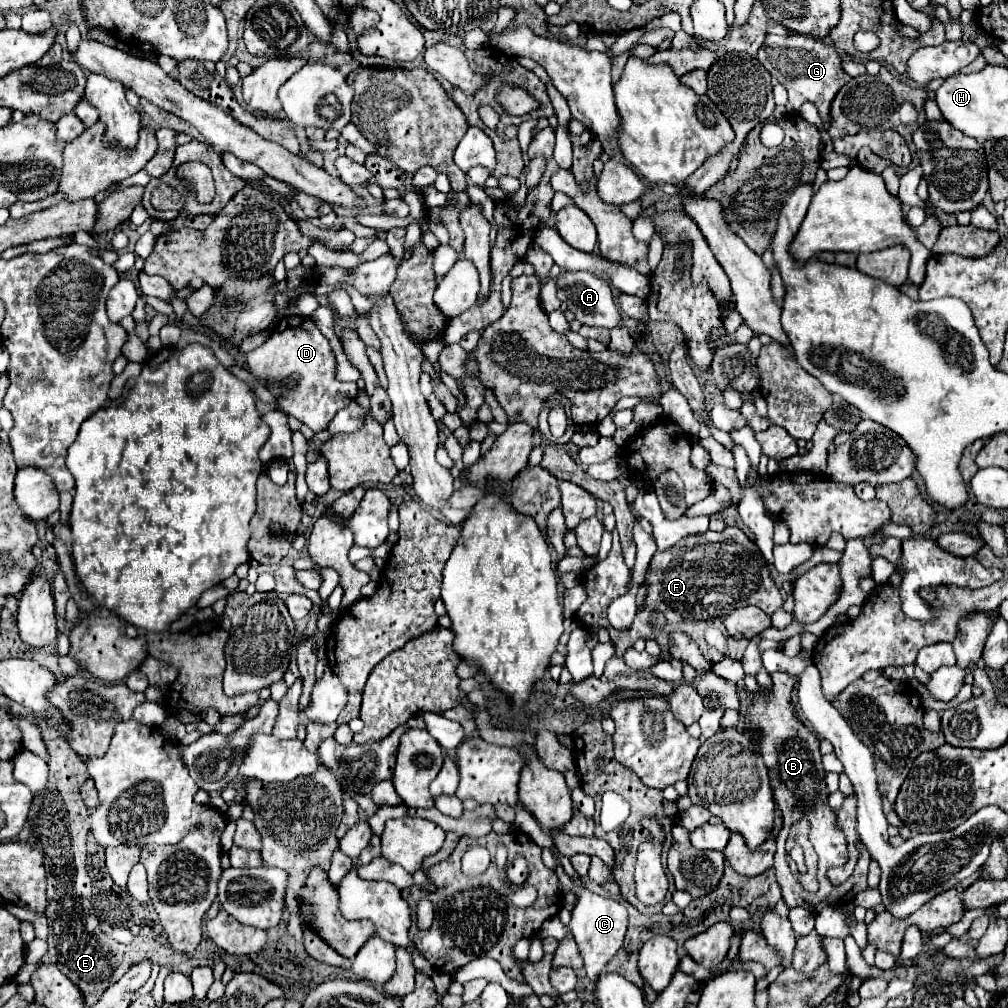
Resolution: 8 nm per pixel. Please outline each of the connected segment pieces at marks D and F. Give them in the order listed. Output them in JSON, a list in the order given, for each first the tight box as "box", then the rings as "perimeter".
[{"box":[246,317,358,431],"perimeter":[[[310,317],[280,319],[274,331],[270,333],[268,341],[262,347],[246,353],[246,365],[248,371],[264,383],[284,383],[284,379],[292,379],[292,375],[298,375],[296,387],[284,387],[282,395],[276,399],[276,405],[278,411],[296,417],[298,421],[306,423],[312,431],[326,429],[334,413],[352,403],[358,391],[356,383],[344,383],[336,379],[336,357],[330,349],[328,339],[318,331]]]},{"box":[644,527,784,663],"perimeter":[[[726,527],[722,533],[706,531],[706,533],[688,535],[680,539],[674,547],[656,553],[646,573],[646,585],[648,593],[644,603],[650,605],[644,609],[644,621],[648,621],[648,613],[652,609],[660,609],[668,617],[666,637],[674,631],[686,633],[700,647],[702,655],[712,663],[722,661],[726,657],[742,659],[748,643],[736,643],[728,637],[728,653],[720,653],[714,647],[710,647],[704,639],[706,623],[724,629],[722,625],[724,617],[738,607],[758,605],[776,611],[784,603],[778,587],[774,585],[766,569],[760,549],[738,527]]]}]

